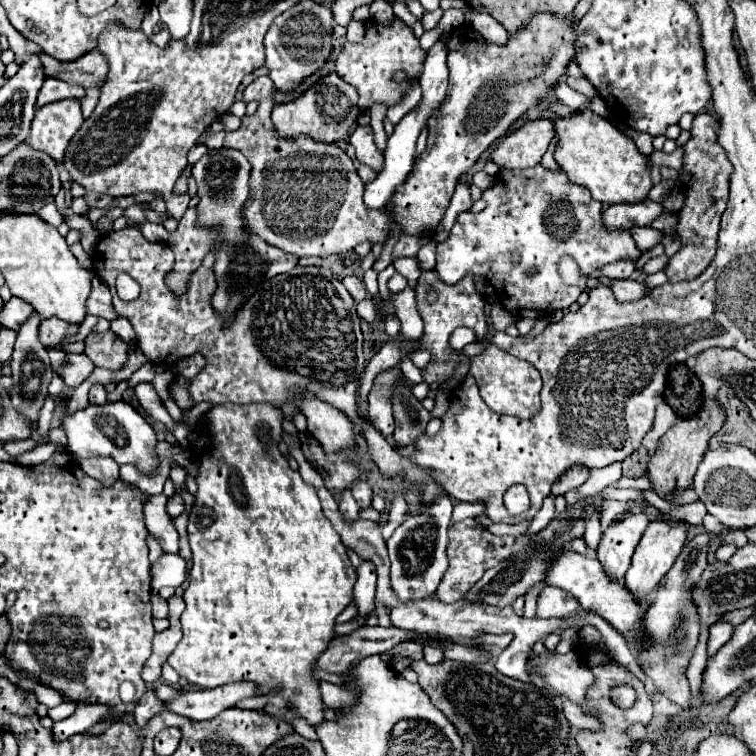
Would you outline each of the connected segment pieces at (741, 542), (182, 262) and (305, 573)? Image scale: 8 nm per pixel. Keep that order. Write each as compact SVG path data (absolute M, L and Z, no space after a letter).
M736 529L736 531L732 531L732 533L722 533L720 537L722 537L726 543L732 543L732 545L736 545L736 547L744 547L744 545L748 543L744 531L740 531L740 529Z
M190 207L166 241L166 245L176 255L174 271L166 279L168 287L172 287L172 291L176 293L186 291L190 273L200 267L214 239L214 233L210 233L208 229L198 229L194 223L196 223L196 207Z
M250 403L250 405L214 405L206 413L208 421L208 433L210 433L210 453L200 459L200 473L196 477L198 483L198 495L194 499L190 521L188 521L188 541L192 549L192 571L190 571L190 583L184 591L186 609L180 617L182 623L182 641L170 655L168 663L178 671L180 677L186 677L190 683L196 683L202 689L220 687L224 683L232 681L252 681L258 685L260 695L272 693L272 699L264 705L264 713L274 717L284 717L286 721L292 721L296 717L304 717L310 727L316 727L316 723L324 721L324 701L320 695L320 679L314 675L318 657L326 651L328 643L336 637L334 625L336 617L350 605L352 601L352 587L356 583L356 569L352 567L346 547L340 541L340 535L330 527L328 519L324 519L316 489L312 485L306 485L298 471L292 471L288 467L288 461L278 449L278 443L282 441L282 411L280 407L274 407L270 403Z

